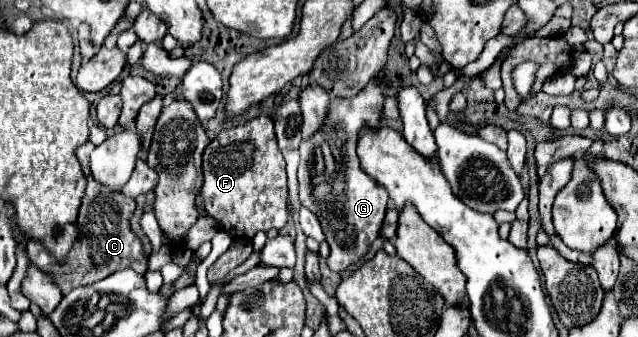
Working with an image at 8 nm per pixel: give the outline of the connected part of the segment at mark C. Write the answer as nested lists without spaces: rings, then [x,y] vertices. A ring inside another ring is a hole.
[[[88,141],[82,147],[78,147],[78,159],[82,161],[84,173],[88,177],[88,187],[86,187],[86,195],[82,199],[82,207],[80,207],[80,215],[78,215],[78,241],[74,243],[68,259],[64,265],[56,263],[50,253],[34,241],[28,241],[28,257],[30,261],[44,273],[52,275],[54,283],[60,287],[62,295],[70,293],[76,287],[82,285],[92,285],[116,271],[122,269],[134,269],[136,273],[144,275],[146,273],[146,257],[142,251],[142,243],[140,239],[132,233],[130,229],[130,217],[134,213],[136,201],[134,199],[126,199],[120,193],[110,193],[106,189],[102,189],[102,185],[98,185],[92,177],[90,177],[90,169],[88,169],[88,155],[94,149],[94,145]]]

